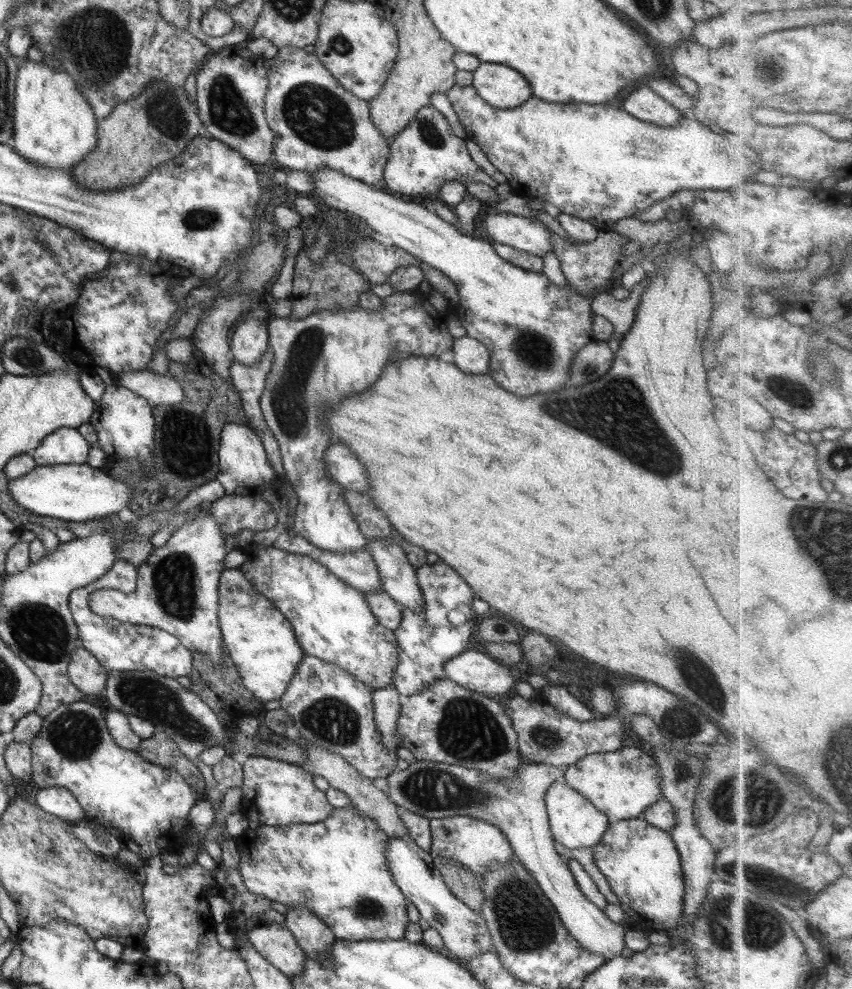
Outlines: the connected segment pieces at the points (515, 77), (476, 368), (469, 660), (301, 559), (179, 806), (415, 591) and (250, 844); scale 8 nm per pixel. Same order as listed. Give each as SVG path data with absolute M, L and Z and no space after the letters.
M482 63L472 74L471 85L480 98L496 108L516 108L533 96L530 83L509 66Z
M466 335L456 338L451 350L454 353L452 363L464 373L488 374L490 350L482 342Z
M467 650L456 658L450 658L444 664L445 677L456 682L457 685L477 694L497 700L499 696L510 697L515 694L516 678L512 674L511 666L503 665L495 658L476 650Z
M268 546L252 552L239 569L254 589L290 621L304 654L340 666L372 690L393 687L398 662L396 635L378 622L368 609L362 591L342 582L308 555L276 547Z
M79 701L56 708L43 719L41 729L30 742L33 790L59 786L68 789L83 807L87 820L92 820L124 836L129 847L143 859L156 855L159 848L170 848L169 830L184 832L188 814L197 799L184 777L172 768L146 762L136 752L115 744L105 724L104 710L96 704Z
M370 538L366 551L372 553L372 561L378 567L380 588L403 607L420 614L424 610L424 595L416 579L416 569L402 548L382 538Z
M354 805L335 809L323 822L268 826L246 829L234 838L241 860L238 869L244 885L261 897L286 904L302 906L314 912L332 929L334 936L342 940L400 940L409 923L409 900L402 894L388 868L384 849L390 836L376 822L361 814Z

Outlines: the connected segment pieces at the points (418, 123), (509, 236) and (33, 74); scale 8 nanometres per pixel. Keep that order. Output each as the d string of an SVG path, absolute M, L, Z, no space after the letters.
M431 104L418 111L412 122L394 136L389 147L390 158L384 166L382 178L388 193L400 193L417 199L438 197L442 184L450 180L464 184L482 182L492 188L499 185L476 165L466 148L466 139L454 135L444 115Z
M498 212L484 216L482 226L490 240L530 255L543 258L544 253L554 251L550 230L538 220Z
M30 59L19 65L15 78L12 124L15 145L12 149L34 165L70 169L96 146L97 118L77 80L62 66L59 69Z

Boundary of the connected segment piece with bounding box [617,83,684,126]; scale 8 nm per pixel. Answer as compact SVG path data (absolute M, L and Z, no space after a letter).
M641 84L640 88L630 92L624 102L618 102L617 105L642 122L650 122L656 126L678 126L684 114L658 96L648 85Z

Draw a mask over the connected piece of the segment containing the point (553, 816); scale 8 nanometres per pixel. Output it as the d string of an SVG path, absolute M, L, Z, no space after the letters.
M556 781L550 785L545 794L545 806L554 840L567 849L596 846L610 822L610 819L600 813L586 797L576 793L576 790L563 781Z

